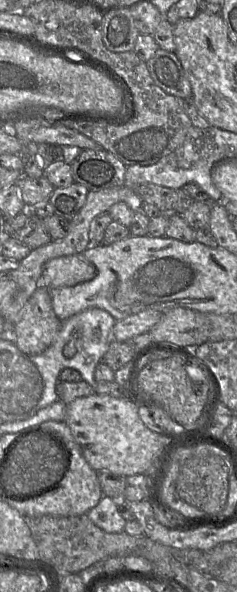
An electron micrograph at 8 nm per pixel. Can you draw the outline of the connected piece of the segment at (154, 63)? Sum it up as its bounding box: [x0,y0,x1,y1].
[146,48,192,99]

